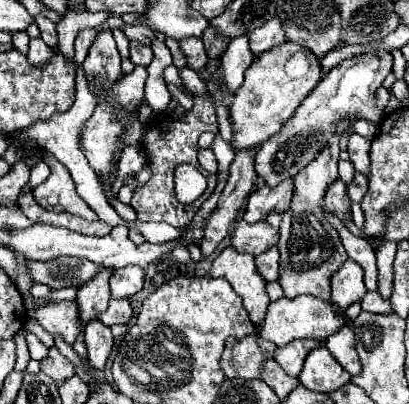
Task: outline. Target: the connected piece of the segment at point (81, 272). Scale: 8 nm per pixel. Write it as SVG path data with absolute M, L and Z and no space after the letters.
M57 257L51 261L31 261L31 275L37 283L45 283L51 289L63 287L81 287L91 281L99 271L101 265L95 265L89 259L77 257Z

